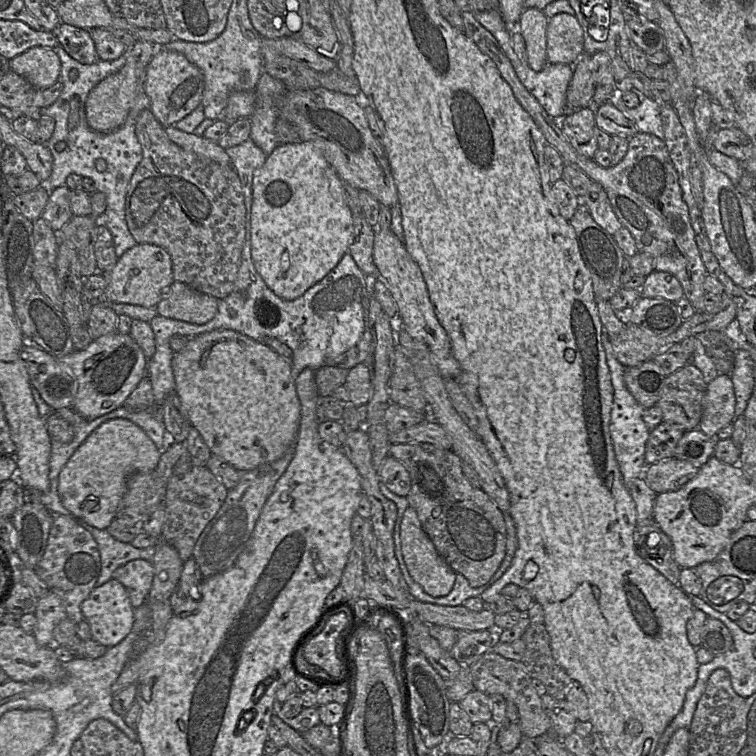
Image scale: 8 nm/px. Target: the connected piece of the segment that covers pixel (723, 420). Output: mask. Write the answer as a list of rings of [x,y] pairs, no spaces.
[[[719,374],[706,385],[698,429],[708,436],[715,436],[722,427],[732,423],[735,418],[735,395],[731,377],[730,375]]]

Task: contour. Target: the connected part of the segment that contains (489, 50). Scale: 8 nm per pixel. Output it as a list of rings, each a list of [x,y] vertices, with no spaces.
[[[462,12],[462,19],[465,35],[493,60],[502,78],[511,87],[517,101],[542,131],[547,143],[557,149],[566,164],[579,167],[593,181],[602,185],[618,220],[635,239],[638,252],[652,256],[654,270],[674,275],[679,280],[684,297],[694,311],[705,312],[703,296],[706,291],[703,283],[707,272],[695,241],[677,172],[664,140],[653,134],[638,132],[629,139],[628,149],[623,159],[618,164],[609,167],[602,167],[592,158],[582,156],[563,134],[560,119],[548,115],[538,100],[521,83],[496,38],[476,20],[472,12]]]

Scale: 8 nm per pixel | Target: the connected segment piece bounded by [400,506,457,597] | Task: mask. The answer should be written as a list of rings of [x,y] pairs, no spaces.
[[[410,506],[405,510],[400,525],[400,540],[403,558],[413,580],[432,597],[447,596],[454,586],[457,573],[438,553],[434,543],[423,529],[416,510]]]

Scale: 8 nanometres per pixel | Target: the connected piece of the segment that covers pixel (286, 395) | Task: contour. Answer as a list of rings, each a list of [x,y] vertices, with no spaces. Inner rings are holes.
[[[214,330],[190,337],[185,347],[172,358],[172,370],[175,381],[175,392],[185,408],[191,425],[200,433],[211,453],[223,458],[238,471],[248,471],[261,465],[272,463],[283,457],[288,451],[294,451],[300,427],[301,405],[296,393],[295,382],[291,377],[291,363],[277,354],[263,341],[257,341],[233,330]]]

